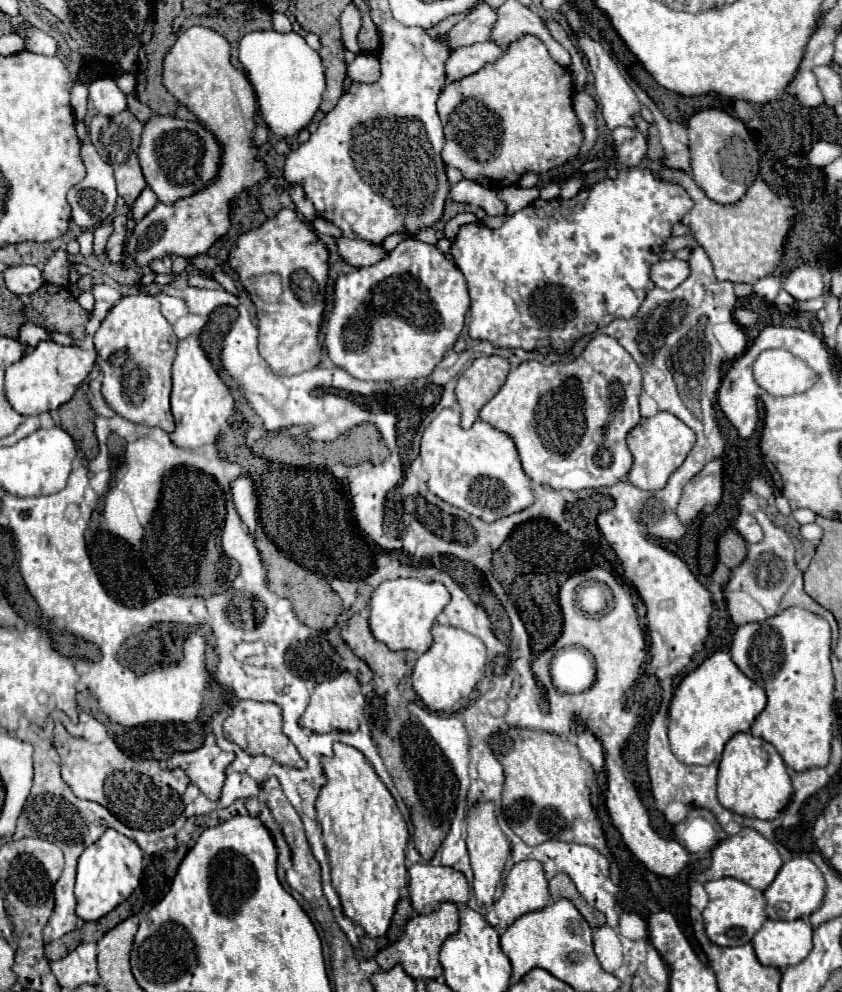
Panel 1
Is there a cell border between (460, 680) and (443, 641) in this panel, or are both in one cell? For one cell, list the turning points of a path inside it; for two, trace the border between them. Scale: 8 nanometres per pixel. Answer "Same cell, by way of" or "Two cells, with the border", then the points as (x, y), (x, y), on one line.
Same cell, by way of (454, 644)

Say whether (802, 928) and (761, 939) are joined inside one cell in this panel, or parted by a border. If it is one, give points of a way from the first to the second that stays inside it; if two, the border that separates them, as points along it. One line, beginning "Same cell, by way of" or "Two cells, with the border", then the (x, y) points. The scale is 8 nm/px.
Same cell, by way of (789, 940), (766, 935), (760, 935)

